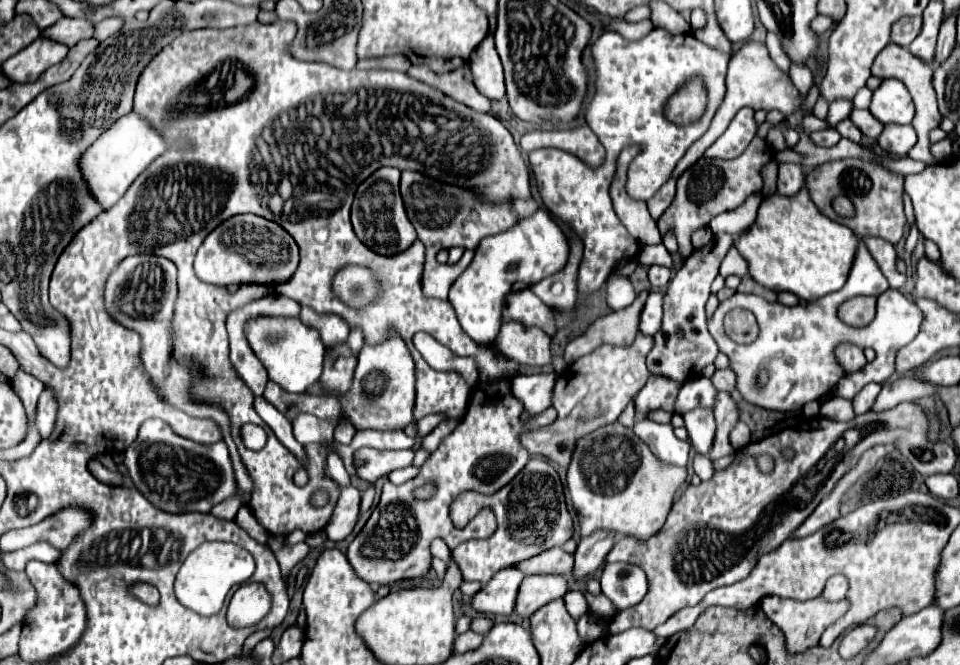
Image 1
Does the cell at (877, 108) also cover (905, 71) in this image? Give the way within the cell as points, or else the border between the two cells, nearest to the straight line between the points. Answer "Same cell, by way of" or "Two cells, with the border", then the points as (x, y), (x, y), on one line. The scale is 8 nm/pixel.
Two cells, with the border (883, 80), (887, 78), (899, 79), (910, 90), (910, 95), (915, 105), (915, 115), (911, 124)

